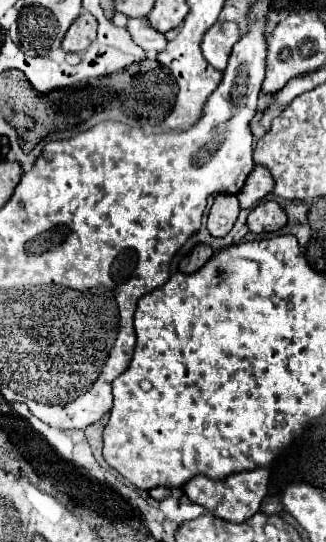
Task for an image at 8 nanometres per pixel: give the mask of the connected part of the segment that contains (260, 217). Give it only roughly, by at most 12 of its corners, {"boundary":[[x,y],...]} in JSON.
{"boundary":[[263,201],[247,217],[253,233],[279,231],[287,215]]}

